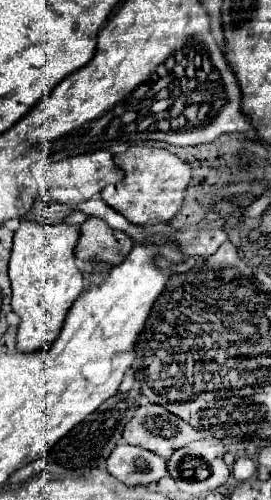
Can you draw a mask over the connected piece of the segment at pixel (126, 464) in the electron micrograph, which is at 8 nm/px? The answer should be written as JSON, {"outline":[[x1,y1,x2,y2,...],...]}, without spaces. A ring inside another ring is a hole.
{"outline":[[118,444,106,460,106,470,124,484,152,484,166,476,166,460,132,444]]}

